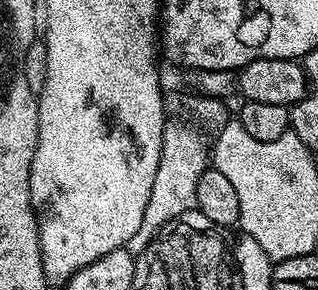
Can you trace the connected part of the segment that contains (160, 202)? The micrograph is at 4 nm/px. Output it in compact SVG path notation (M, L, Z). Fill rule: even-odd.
M172 124L164 127L162 156L158 160L158 173L154 175L154 188L150 188L150 204L146 204L146 216L142 216L142 225L138 232L134 232L134 236L130 236L126 247L133 256L141 254L150 240L154 240L157 232L170 220L174 220L174 216L193 209L196 205L194 192L198 188L198 176L209 169L210 150L207 145L204 147L204 142L200 139L201 131L193 129Z

